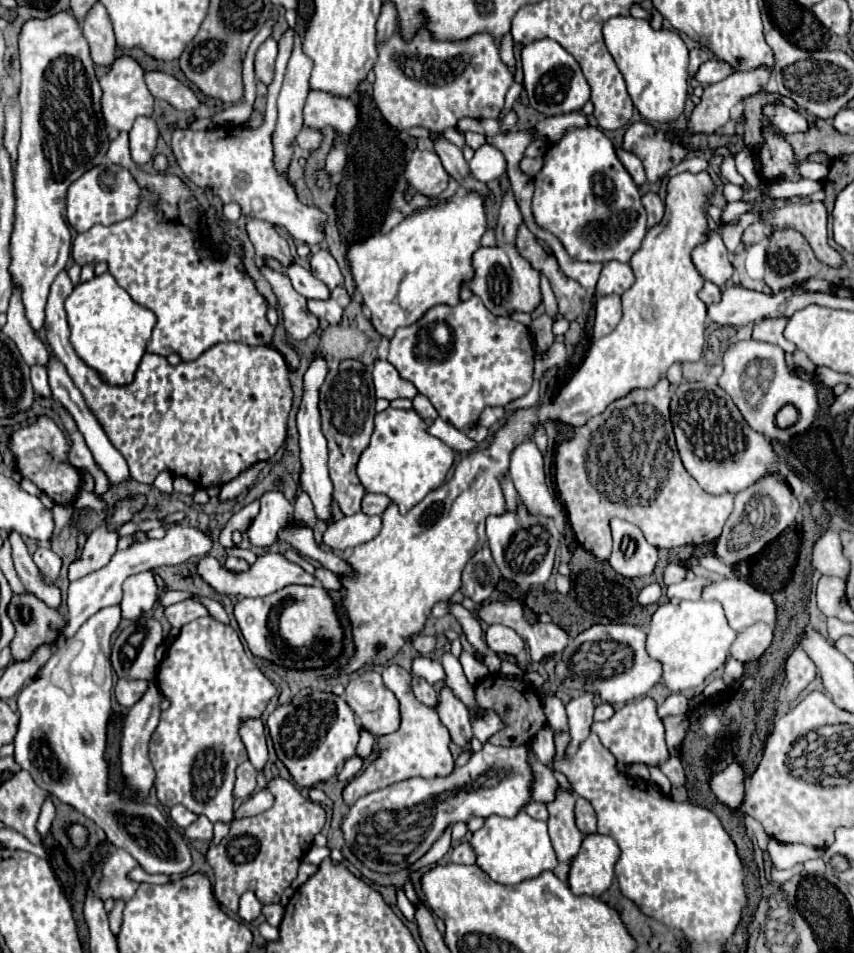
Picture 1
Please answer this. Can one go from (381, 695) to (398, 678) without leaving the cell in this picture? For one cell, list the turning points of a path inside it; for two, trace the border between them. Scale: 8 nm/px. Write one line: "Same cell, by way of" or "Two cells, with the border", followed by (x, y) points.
Two cells, with the border (376, 739), (395, 733), (400, 728), (401, 723), (399, 701), (396, 699), (394, 692), (386, 687), (381, 673)

